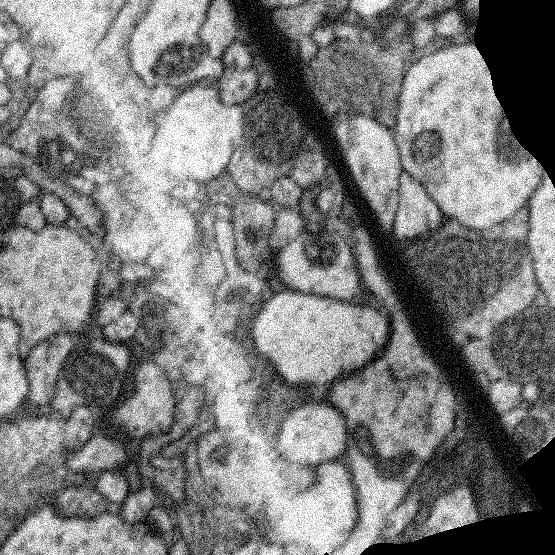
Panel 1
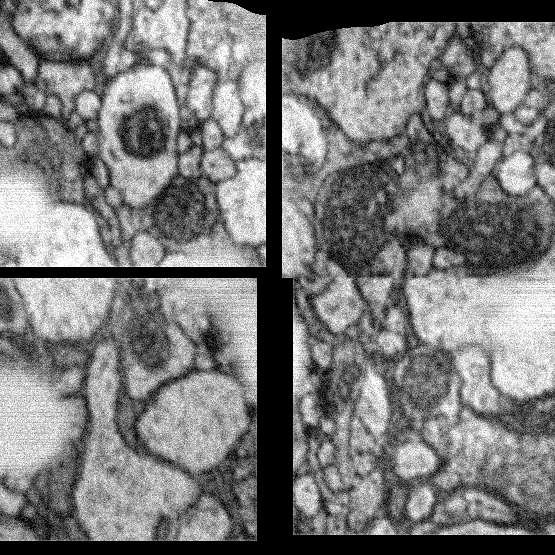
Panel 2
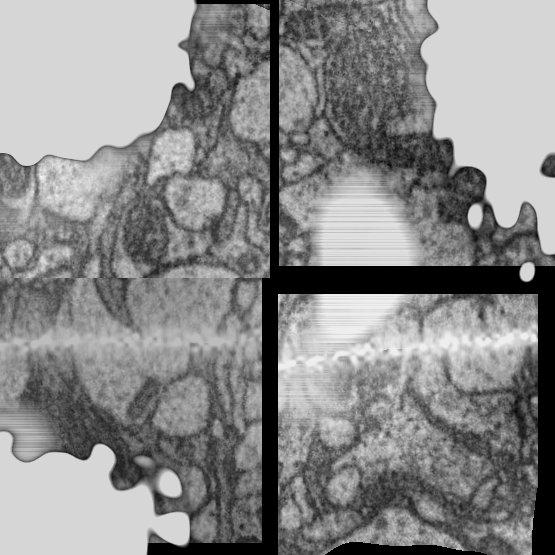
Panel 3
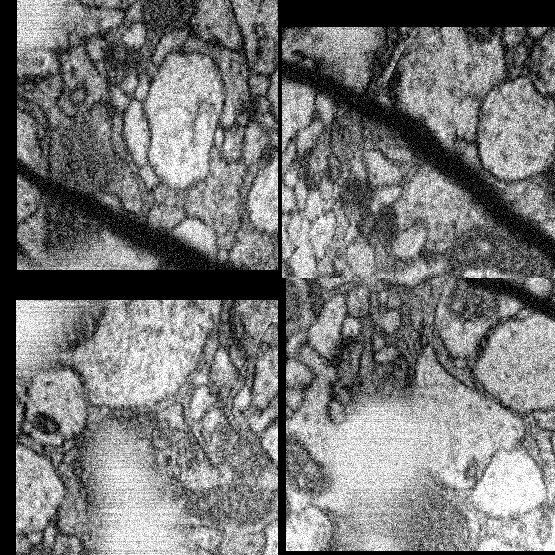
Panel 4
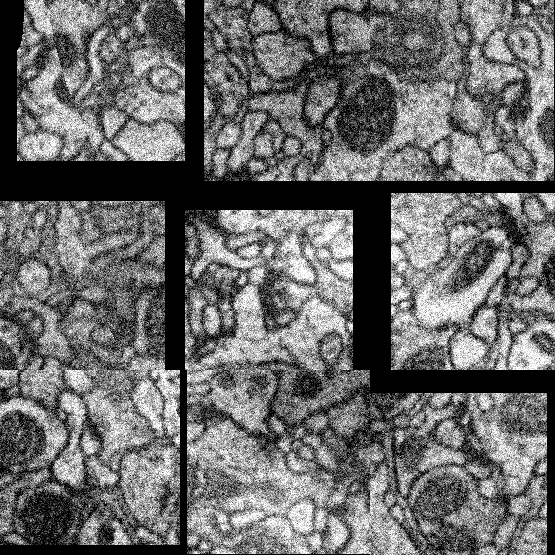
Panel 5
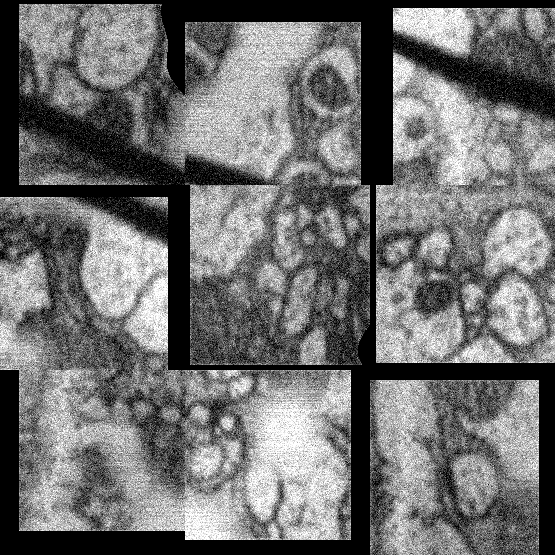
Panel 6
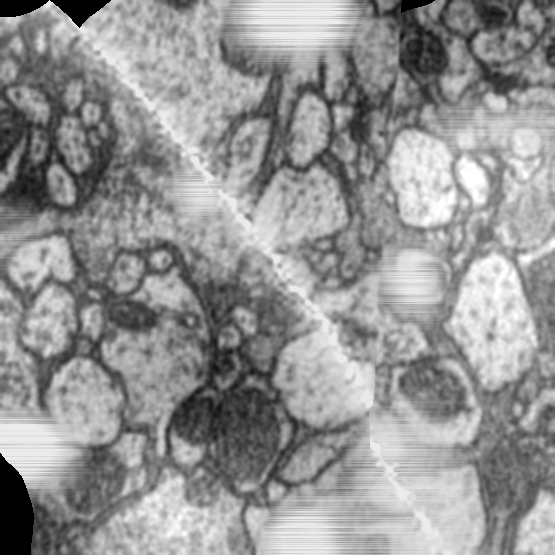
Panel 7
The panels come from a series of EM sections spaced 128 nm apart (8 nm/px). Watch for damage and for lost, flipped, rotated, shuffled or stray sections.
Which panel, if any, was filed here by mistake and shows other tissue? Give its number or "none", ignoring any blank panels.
5

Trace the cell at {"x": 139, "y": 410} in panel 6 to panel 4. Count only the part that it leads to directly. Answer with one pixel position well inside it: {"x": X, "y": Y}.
{"x": 68, "y": 547}

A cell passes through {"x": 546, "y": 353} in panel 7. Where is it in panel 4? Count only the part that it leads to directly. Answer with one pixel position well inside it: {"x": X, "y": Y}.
{"x": 359, "y": 299}

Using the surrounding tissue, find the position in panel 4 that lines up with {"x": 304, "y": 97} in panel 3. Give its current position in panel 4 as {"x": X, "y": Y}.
{"x": 46, "y": 495}

